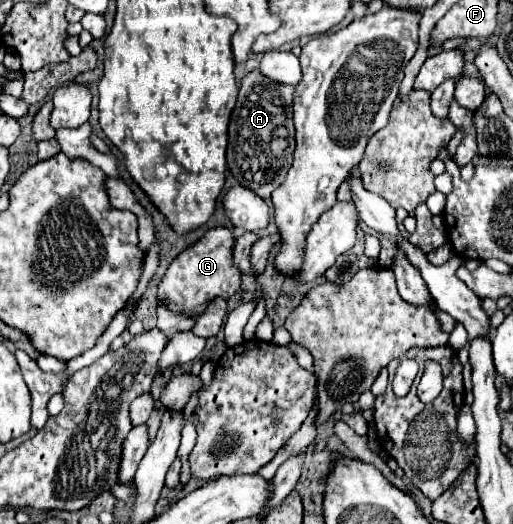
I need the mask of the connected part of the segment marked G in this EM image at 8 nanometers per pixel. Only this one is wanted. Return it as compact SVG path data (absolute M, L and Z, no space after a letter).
M215 227L209 229L195 245L181 251L159 283L157 303L167 305L167 309L173 313L187 313L187 317L197 317L213 297L227 299L237 293L241 273L231 263L233 239L235 235L227 227Z

